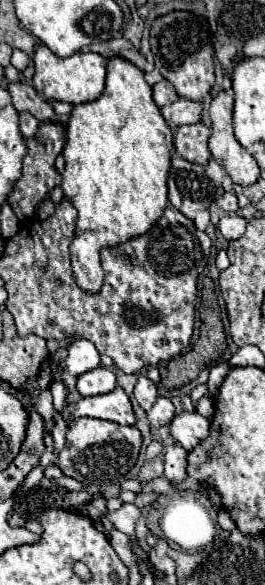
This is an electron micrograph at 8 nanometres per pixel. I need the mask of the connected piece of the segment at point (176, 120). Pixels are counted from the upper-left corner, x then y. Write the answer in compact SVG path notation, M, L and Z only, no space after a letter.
M179 98L177 102L161 108L163 118L171 124L171 126L183 126L183 124L195 124L201 120L201 112L203 112L203 102L197 100L187 100L187 98Z

